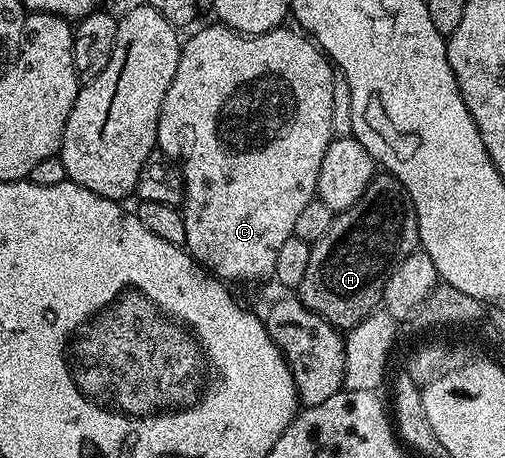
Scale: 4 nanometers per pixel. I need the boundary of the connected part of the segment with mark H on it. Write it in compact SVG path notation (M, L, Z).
M380 173L372 180L372 184L350 205L350 209L339 212L333 218L330 230L312 244L310 266L306 268L306 277L302 277L302 285L298 289L298 298L314 313L318 313L332 327L351 329L359 325L364 318L381 306L386 289L386 281L392 271L406 257L417 250L420 241L416 211L408 199L408 192L393 175Z

